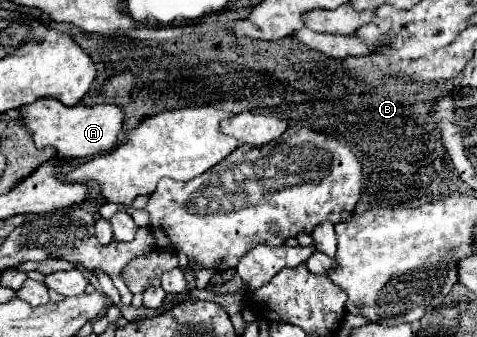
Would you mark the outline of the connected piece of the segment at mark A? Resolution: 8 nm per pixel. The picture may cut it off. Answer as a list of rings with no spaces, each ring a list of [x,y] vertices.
[[[40,99],[30,105],[22,105],[18,109],[22,113],[22,121],[26,129],[32,133],[32,139],[38,149],[52,145],[60,157],[64,159],[80,159],[92,155],[104,155],[116,147],[118,135],[124,121],[124,111],[112,105],[62,105],[56,99]]]

